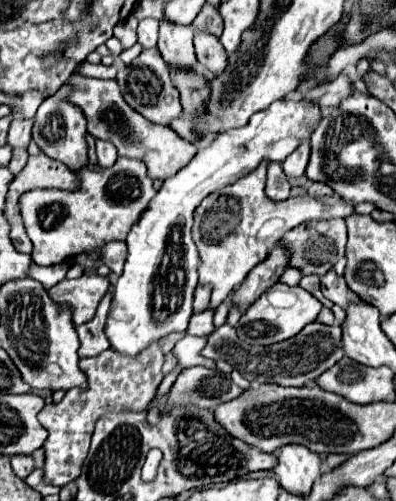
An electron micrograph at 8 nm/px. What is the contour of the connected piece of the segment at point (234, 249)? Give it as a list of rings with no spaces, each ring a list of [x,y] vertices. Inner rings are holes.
[[[261,163],[255,171],[241,177],[237,183],[225,187],[219,193],[211,193],[201,201],[195,211],[195,225],[193,225],[193,241],[199,249],[199,283],[209,283],[212,286],[209,306],[213,309],[227,299],[227,295],[237,289],[245,275],[261,261],[265,261],[269,247],[273,247],[287,231],[293,227],[313,221],[313,219],[333,219],[333,217],[347,217],[353,213],[353,205],[343,201],[341,197],[325,197],[313,199],[305,197],[291,197],[287,201],[275,203],[265,197],[265,171],[269,163]]]

